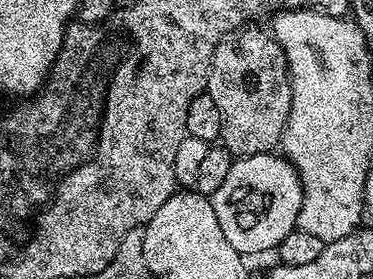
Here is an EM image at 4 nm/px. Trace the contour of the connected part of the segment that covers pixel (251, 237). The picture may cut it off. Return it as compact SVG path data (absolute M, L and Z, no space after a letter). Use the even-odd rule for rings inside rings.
M269 152L255 154L249 158L236 158L226 181L219 186L218 192L214 192L210 197L214 216L218 216L218 224L226 240L230 240L230 245L242 256L249 256L248 254L264 254L267 250L275 251L282 244L282 240L286 240L286 236L290 236L290 232L297 229L296 221L302 208L303 195L300 177L292 163L279 153Z

